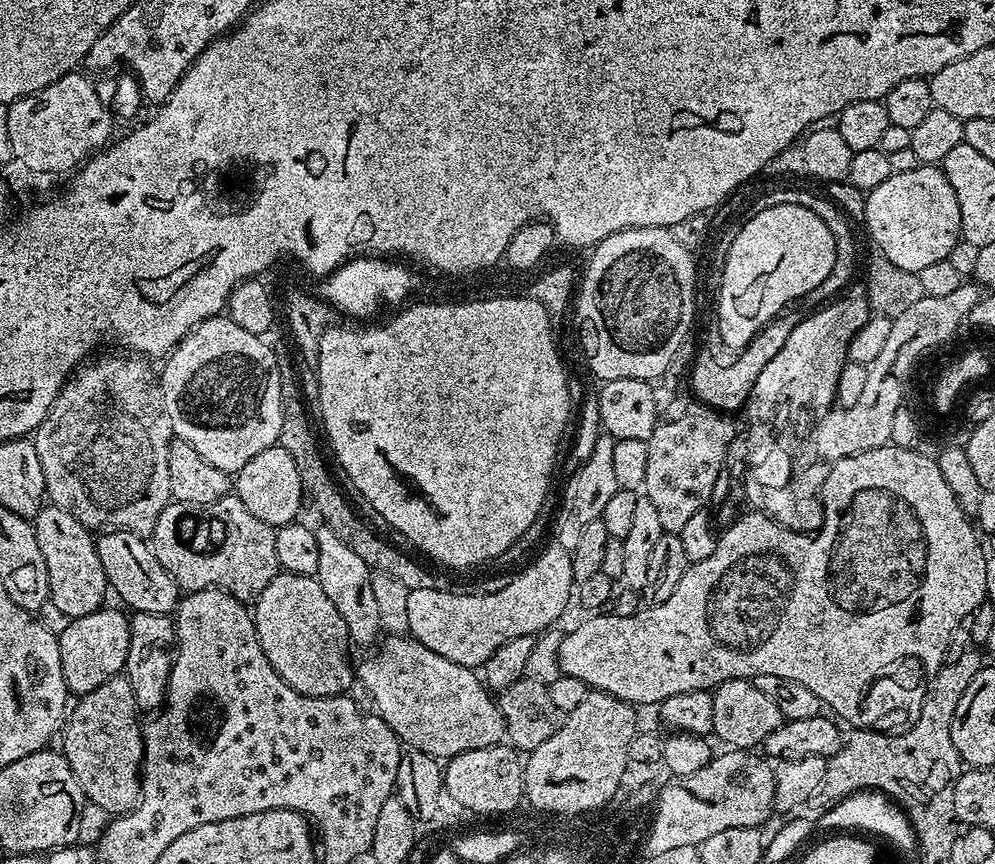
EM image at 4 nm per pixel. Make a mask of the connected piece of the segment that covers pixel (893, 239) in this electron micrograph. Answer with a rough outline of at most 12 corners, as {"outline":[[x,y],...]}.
{"outline":[[936,166],[893,172],[864,197],[885,256],[919,273],[961,240]]}

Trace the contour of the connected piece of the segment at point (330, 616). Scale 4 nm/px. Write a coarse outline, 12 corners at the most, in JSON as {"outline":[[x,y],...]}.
{"outline":[[315,576],[254,601],[258,642],[303,696],[343,696],[354,660]]}

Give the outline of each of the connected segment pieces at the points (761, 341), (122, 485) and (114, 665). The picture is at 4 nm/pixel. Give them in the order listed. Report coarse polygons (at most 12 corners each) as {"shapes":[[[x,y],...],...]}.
{"shapes":[[[801,313],[765,324],[729,364],[697,359],[690,380],[701,405],[745,407],[754,382],[786,346]],[[139,354],[93,359],[37,426],[46,496],[151,537],[170,414]],[[102,606],[59,629],[73,697],[121,675],[130,619]]]}

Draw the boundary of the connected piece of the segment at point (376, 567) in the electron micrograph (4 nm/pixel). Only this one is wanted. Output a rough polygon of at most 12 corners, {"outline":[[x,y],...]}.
{"outline":[[284,374],[278,444],[304,491],[373,572],[430,590],[435,580],[356,517],[328,469],[299,382]]}

